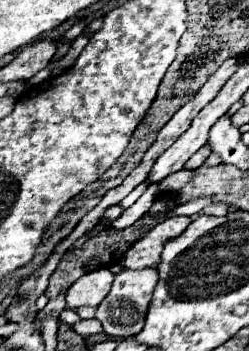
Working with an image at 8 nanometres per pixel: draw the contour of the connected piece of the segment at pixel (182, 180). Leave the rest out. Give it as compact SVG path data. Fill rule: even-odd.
M187 169L177 171L177 173L173 173L169 179L163 179L163 181L159 183L159 189L161 189L163 193L177 193L193 175L195 175L195 171L187 171Z

